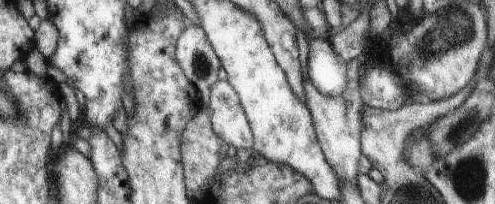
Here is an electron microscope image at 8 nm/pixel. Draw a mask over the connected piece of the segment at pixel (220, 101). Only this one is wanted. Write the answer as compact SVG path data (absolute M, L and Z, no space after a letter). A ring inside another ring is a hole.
M227 79L213 83L205 107L211 111L209 121L217 137L221 137L227 145L233 145L235 149L251 149L253 131L247 123L239 93L231 87Z

